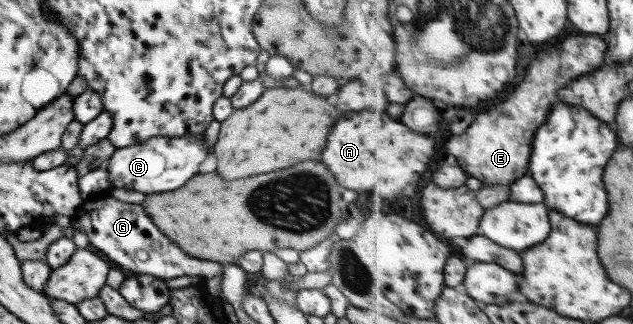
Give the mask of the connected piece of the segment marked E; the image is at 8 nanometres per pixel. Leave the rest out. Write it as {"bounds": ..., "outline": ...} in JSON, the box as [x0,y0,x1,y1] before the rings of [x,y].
{"bounds":[448,36,607,186],"outline":[[[570,36],[552,50],[540,52],[514,94],[490,112],[476,116],[464,134],[454,136],[448,142],[448,152],[458,158],[458,165],[468,170],[470,176],[487,185],[511,186],[518,179],[531,176],[528,162],[531,163],[532,140],[536,130],[560,102],[559,93],[564,88],[584,74],[594,73],[605,66],[607,48],[605,36]]]}

